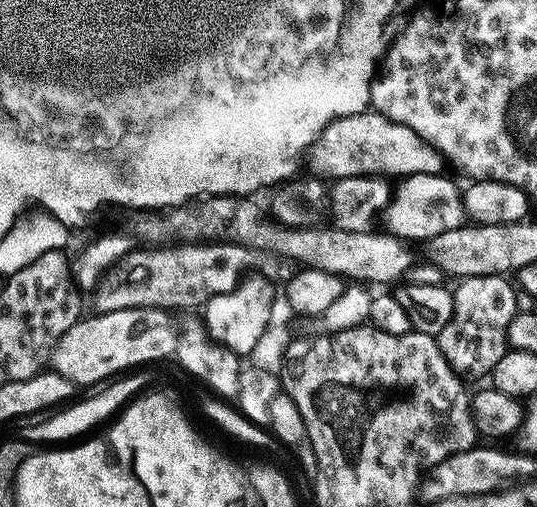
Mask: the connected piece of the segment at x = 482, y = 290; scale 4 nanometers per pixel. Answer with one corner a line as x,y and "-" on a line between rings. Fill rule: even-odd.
503,275
471,277
460,280
456,286
452,288
453,312
451,313
451,321
447,321
447,325
443,325
443,329
435,337
437,344
447,361
447,365
451,365
455,374
462,377
470,375
473,379
479,378
480,375
488,376
495,369
499,357
503,357
503,353
507,350
505,338
507,325
511,325
511,321
518,313
516,307
517,291
514,284

